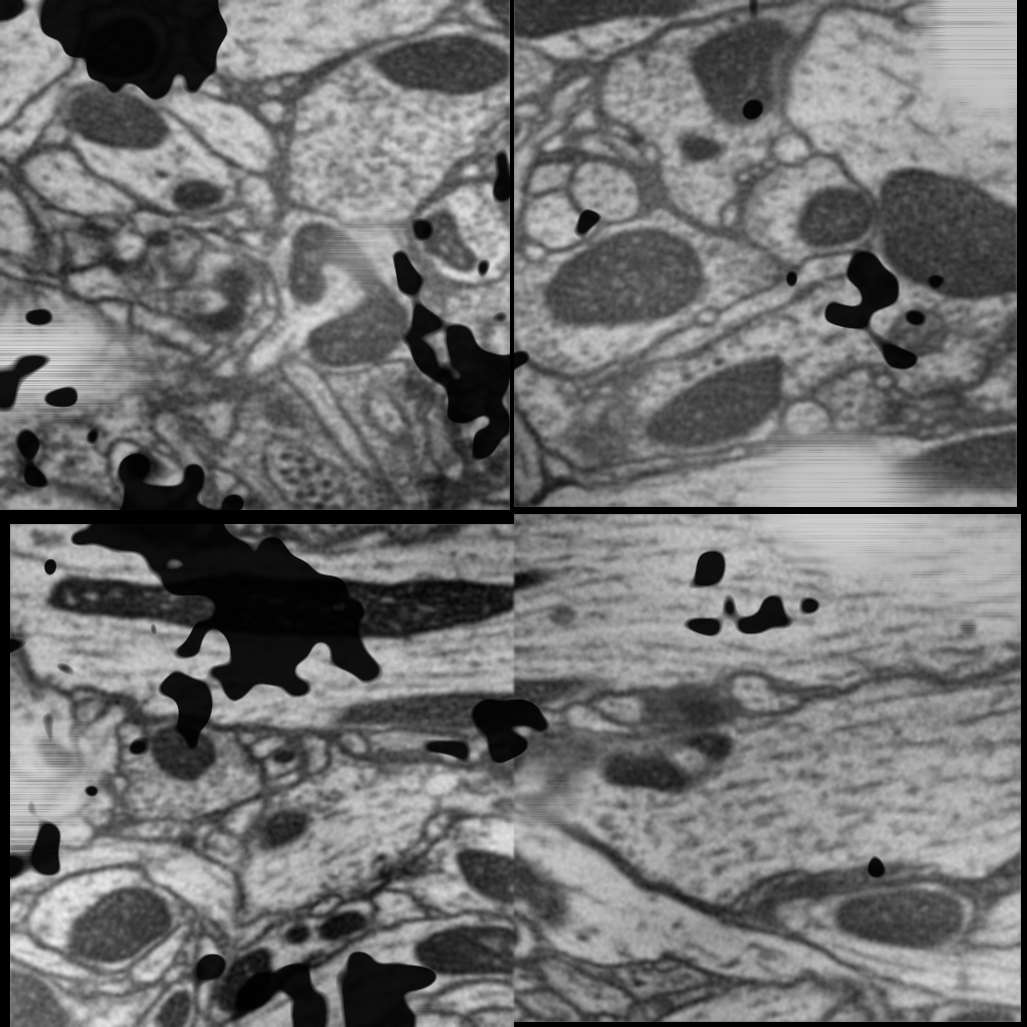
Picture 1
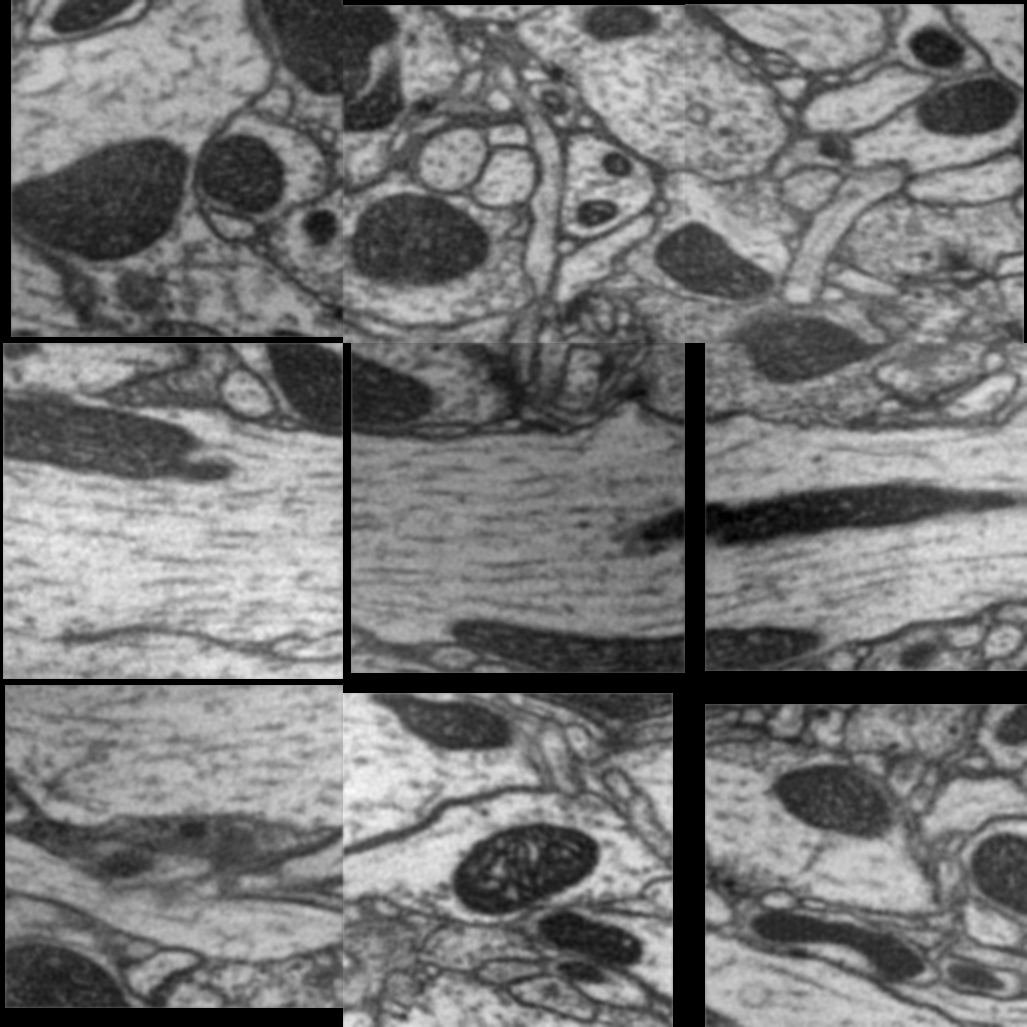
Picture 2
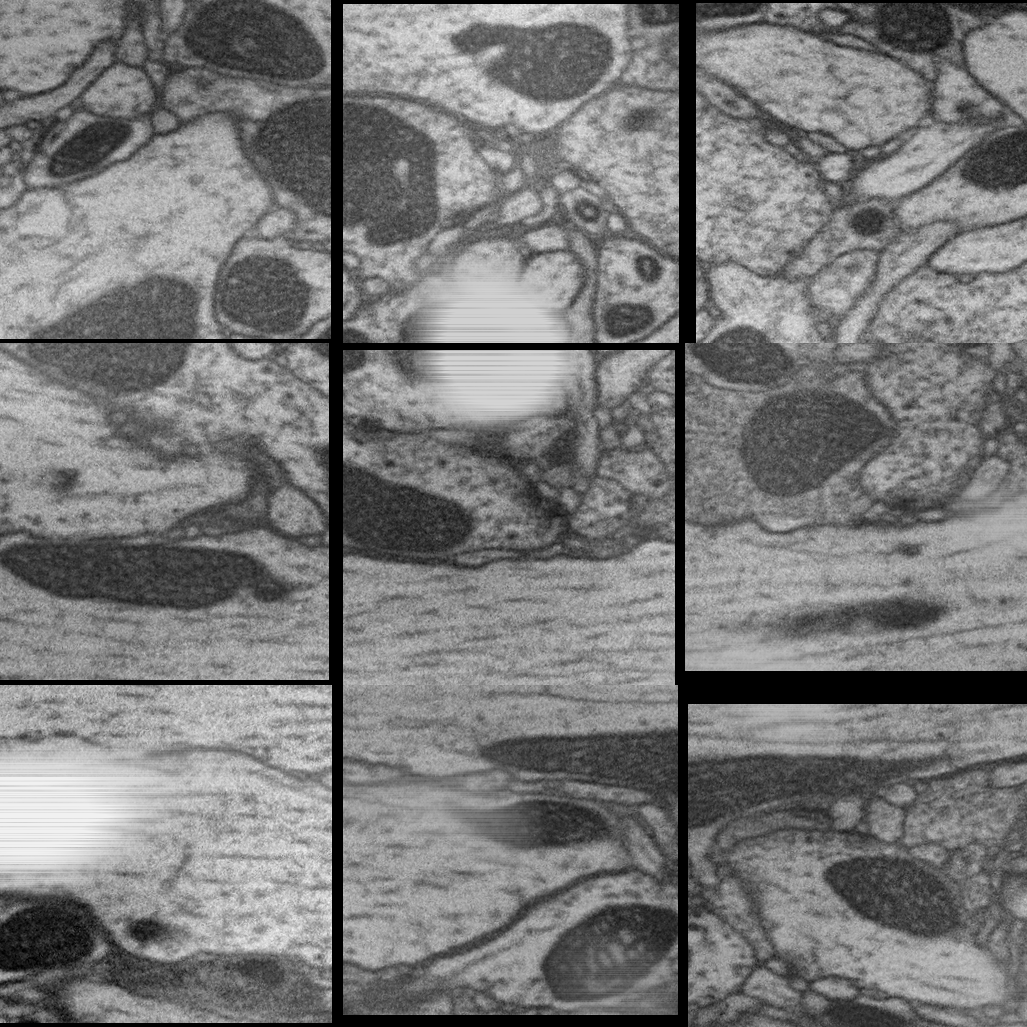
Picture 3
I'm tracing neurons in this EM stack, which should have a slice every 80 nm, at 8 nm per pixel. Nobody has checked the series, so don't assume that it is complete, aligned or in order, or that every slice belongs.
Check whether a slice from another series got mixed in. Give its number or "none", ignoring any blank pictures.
none

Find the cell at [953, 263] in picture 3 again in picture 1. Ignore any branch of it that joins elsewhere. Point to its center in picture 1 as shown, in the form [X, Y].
[57, 175]

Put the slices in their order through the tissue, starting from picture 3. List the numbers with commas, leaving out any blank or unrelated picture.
3, 2, 1

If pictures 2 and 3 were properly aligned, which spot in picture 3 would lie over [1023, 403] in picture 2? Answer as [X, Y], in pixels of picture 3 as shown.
[1016, 495]

